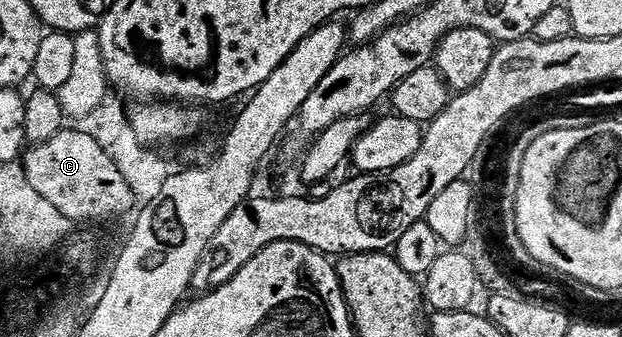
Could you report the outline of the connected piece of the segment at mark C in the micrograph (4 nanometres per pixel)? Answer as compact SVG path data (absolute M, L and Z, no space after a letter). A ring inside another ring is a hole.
M63 128L51 140L38 146L29 147L22 158L22 165L30 186L47 199L64 216L74 224L82 224L84 220L98 222L122 216L135 209L136 201L130 185L126 183L124 175L120 173L114 161L99 146L94 134L82 130Z

